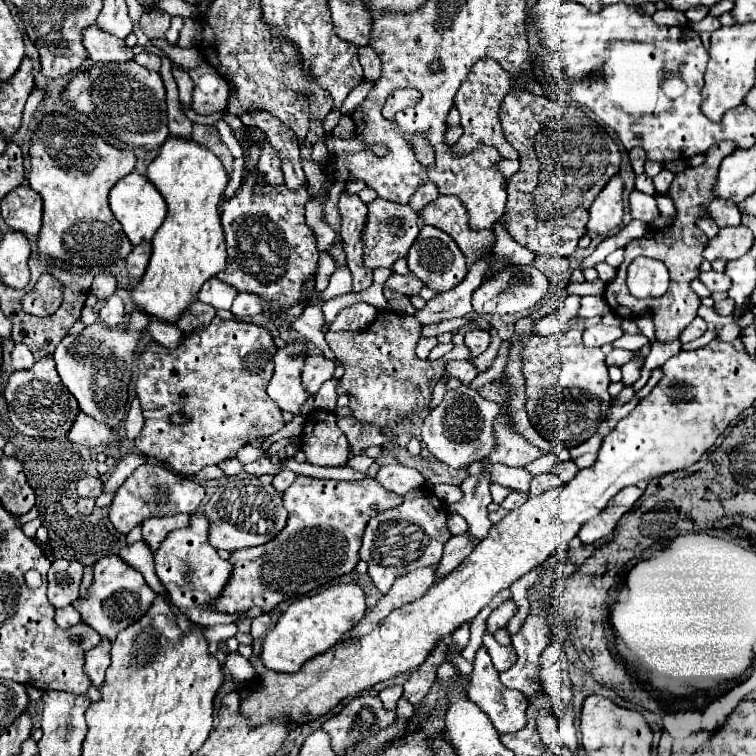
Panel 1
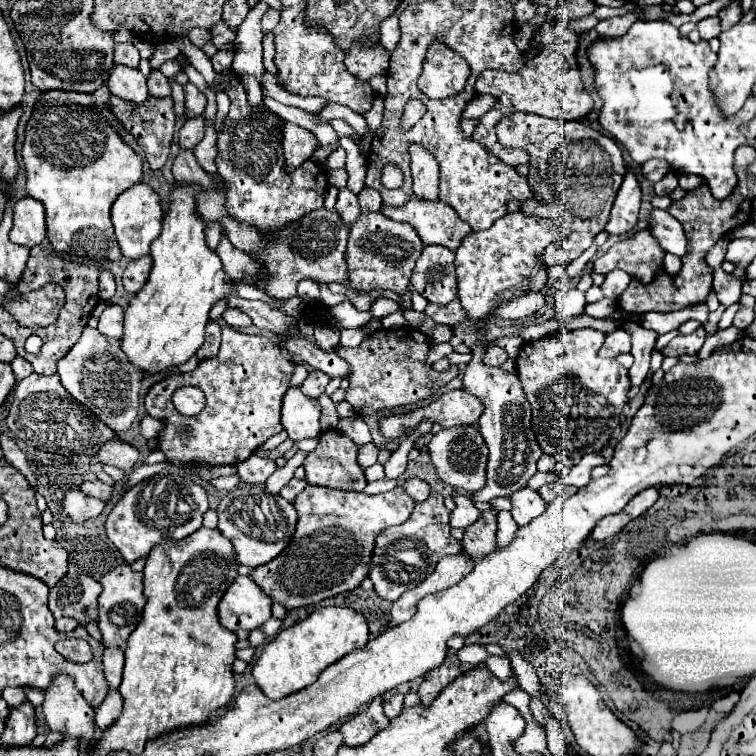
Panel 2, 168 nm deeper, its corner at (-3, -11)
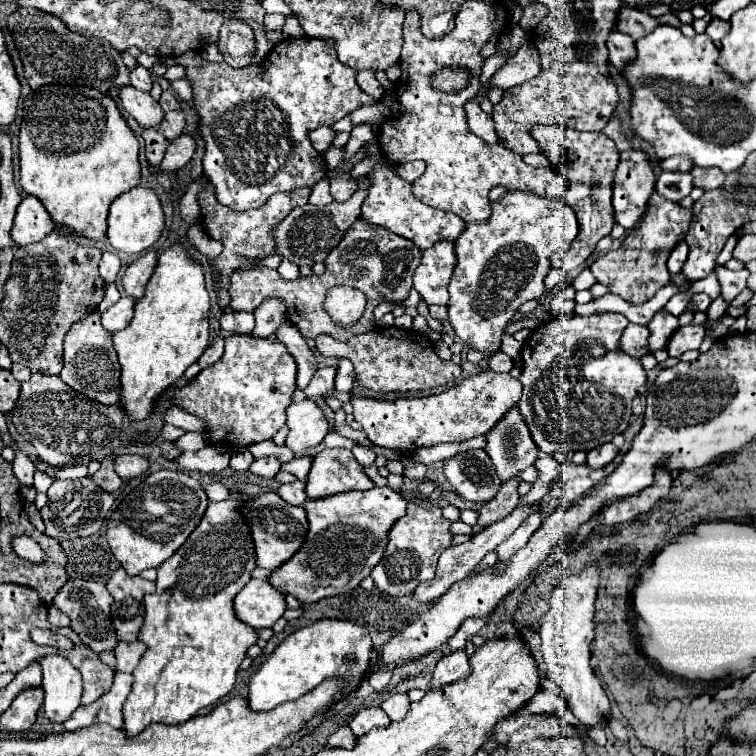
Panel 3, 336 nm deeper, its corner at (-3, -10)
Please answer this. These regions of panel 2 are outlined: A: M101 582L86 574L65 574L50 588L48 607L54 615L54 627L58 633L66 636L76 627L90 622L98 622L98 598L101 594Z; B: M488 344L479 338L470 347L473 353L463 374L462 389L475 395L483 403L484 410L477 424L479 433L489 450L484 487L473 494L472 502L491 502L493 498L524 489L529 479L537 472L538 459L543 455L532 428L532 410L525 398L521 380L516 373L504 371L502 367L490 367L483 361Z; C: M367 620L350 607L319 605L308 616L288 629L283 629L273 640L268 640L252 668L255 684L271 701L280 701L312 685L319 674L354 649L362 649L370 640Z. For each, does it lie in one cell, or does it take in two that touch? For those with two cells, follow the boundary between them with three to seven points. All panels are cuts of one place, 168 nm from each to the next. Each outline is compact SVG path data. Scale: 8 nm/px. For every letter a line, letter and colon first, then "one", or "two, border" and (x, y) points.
A: two, border (54, 620), (61, 616), (70, 616), (78, 625)
B: one
C: one

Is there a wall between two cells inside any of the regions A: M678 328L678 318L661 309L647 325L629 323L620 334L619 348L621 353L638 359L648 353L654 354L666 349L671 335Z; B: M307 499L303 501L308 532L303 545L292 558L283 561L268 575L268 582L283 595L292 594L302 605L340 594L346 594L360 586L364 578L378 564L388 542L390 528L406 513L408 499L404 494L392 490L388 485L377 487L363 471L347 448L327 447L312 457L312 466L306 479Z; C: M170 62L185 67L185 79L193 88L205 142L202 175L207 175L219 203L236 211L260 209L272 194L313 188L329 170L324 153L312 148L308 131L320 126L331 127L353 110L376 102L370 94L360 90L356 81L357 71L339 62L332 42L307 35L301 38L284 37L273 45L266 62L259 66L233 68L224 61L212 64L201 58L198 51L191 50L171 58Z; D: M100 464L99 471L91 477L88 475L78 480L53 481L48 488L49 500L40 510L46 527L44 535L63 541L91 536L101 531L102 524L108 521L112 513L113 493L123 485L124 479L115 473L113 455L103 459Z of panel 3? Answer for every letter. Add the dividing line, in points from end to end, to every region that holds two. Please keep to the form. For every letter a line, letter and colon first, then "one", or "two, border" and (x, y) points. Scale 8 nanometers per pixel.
A: two, border (646, 325), (647, 339), (648, 352)
B: two, border (375, 486), (363, 490), (340, 491), (322, 497), (307, 497)
C: one
D: two, border (89, 477), (101, 487), (112, 494)

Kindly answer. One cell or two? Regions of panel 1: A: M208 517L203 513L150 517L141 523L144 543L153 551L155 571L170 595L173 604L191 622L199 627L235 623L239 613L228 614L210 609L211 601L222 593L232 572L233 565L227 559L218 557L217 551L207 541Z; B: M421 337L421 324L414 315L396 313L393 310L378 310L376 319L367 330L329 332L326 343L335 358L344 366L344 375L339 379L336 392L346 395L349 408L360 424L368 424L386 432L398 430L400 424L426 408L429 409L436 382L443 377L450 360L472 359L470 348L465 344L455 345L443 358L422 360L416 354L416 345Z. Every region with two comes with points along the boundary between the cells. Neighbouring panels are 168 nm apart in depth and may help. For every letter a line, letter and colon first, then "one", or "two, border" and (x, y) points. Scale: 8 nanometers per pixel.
A: two, border (191, 515), (187, 525), (172, 529), (159, 542), (158, 547), (152, 550)
B: one

